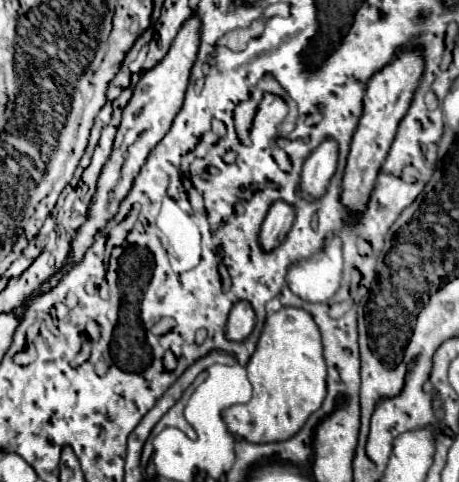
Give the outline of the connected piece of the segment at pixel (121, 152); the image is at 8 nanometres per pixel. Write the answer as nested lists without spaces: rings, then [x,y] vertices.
[[[190,18],[184,22],[184,26],[180,28],[178,36],[174,38],[168,54],[162,58],[162,62],[158,62],[154,68],[146,70],[140,78],[140,82],[136,84],[134,88],[134,94],[130,98],[130,102],[126,104],[124,112],[122,112],[122,122],[118,126],[118,132],[116,132],[116,140],[114,140],[114,148],[112,148],[112,154],[108,158],[108,162],[104,164],[102,168],[102,174],[98,178],[98,186],[96,186],[96,194],[90,202],[90,208],[88,208],[88,218],[86,222],[76,230],[74,238],[72,238],[72,244],[70,244],[70,252],[64,260],[64,266],[54,272],[40,288],[38,288],[38,294],[44,294],[52,288],[58,286],[58,282],[70,272],[72,266],[80,264],[86,250],[94,244],[96,240],[96,234],[106,228],[106,224],[116,216],[118,212],[118,206],[120,202],[128,196],[140,168],[146,164],[146,158],[148,154],[152,152],[152,148],[164,138],[164,134],[170,130],[170,124],[174,120],[174,116],[178,114],[180,106],[182,106],[182,100],[184,100],[184,90],[186,90],[186,84],[188,84],[188,74],[190,74],[190,68],[192,68],[192,62],[196,60],[196,50],[198,50],[198,28],[200,28],[200,22],[198,18]]]

